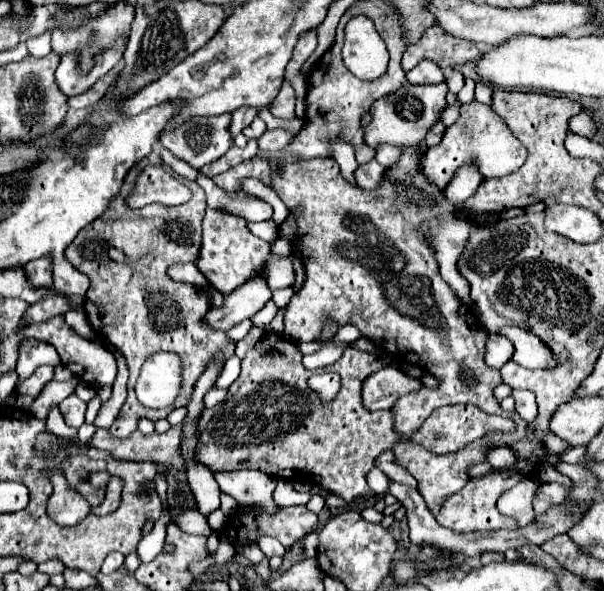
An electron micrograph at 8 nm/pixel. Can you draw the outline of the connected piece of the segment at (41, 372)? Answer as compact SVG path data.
M42 365L42 367L38 367L26 381L20 381L18 385L16 385L16 393L18 395L32 395L32 397L36 397L38 393L40 393L40 389L48 383L48 381L52 381L52 375L54 375L54 367L48 367L48 365Z

